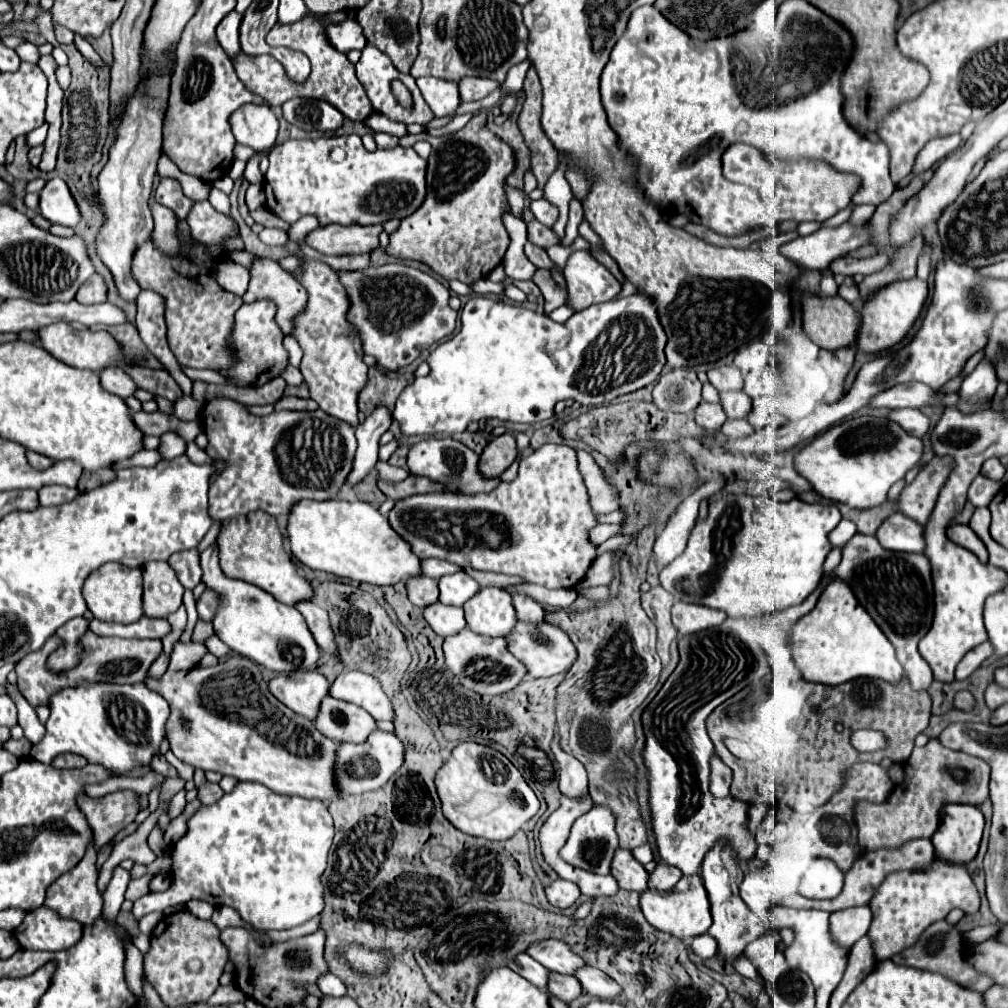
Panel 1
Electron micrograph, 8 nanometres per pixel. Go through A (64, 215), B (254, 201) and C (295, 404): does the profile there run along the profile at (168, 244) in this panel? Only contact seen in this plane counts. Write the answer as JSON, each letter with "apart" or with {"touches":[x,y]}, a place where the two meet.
{"A":"apart","B":"apart","C":"apart"}

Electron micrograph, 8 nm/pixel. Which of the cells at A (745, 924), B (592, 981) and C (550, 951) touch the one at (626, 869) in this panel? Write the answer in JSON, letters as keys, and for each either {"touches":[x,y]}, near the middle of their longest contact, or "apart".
{"A":"apart","B":"apart","C":"apart"}

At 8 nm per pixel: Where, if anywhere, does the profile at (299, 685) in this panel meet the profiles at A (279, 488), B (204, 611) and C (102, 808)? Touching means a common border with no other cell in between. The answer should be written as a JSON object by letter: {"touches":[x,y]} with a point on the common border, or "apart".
{"A":"apart","B":"apart","C":"apart"}

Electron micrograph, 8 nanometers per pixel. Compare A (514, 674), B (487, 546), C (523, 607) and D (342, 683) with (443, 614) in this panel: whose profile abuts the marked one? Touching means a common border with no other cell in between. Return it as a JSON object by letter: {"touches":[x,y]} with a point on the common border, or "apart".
{"A":{"touches":[456,633]},"B":"apart","C":"apart","D":"apart"}

